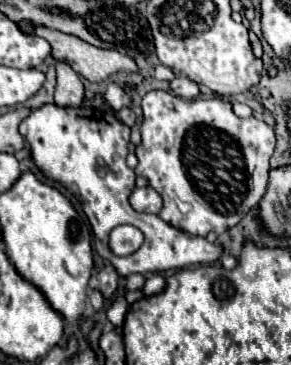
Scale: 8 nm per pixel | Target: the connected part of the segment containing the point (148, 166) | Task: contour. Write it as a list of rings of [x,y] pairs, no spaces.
[[[153,90],[153,92],[147,92],[143,96],[143,124],[141,124],[141,136],[143,136],[143,144],[135,150],[137,158],[139,158],[139,164],[135,168],[135,174],[137,176],[143,176],[149,180],[149,186],[163,198],[163,208],[159,212],[161,220],[165,220],[167,224],[183,230],[183,232],[189,232],[193,236],[207,236],[209,232],[217,232],[217,234],[223,234],[227,232],[229,228],[233,228],[253,206],[257,206],[257,202],[261,200],[261,196],[265,194],[265,186],[267,186],[267,168],[269,168],[269,158],[273,156],[273,148],[275,148],[275,130],[271,124],[251,116],[251,118],[239,118],[235,116],[233,108],[231,108],[231,102],[223,100],[223,98],[195,98],[195,100],[183,100],[179,96],[173,96],[169,92],[163,92],[163,90]]]

